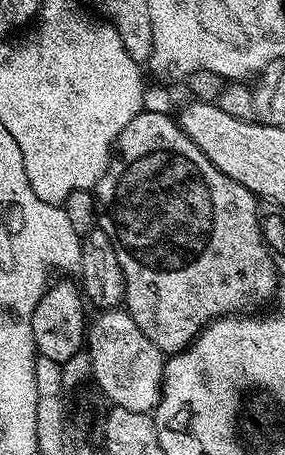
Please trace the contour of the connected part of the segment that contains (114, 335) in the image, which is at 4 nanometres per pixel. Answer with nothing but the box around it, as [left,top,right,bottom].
[85,308,166,414]

